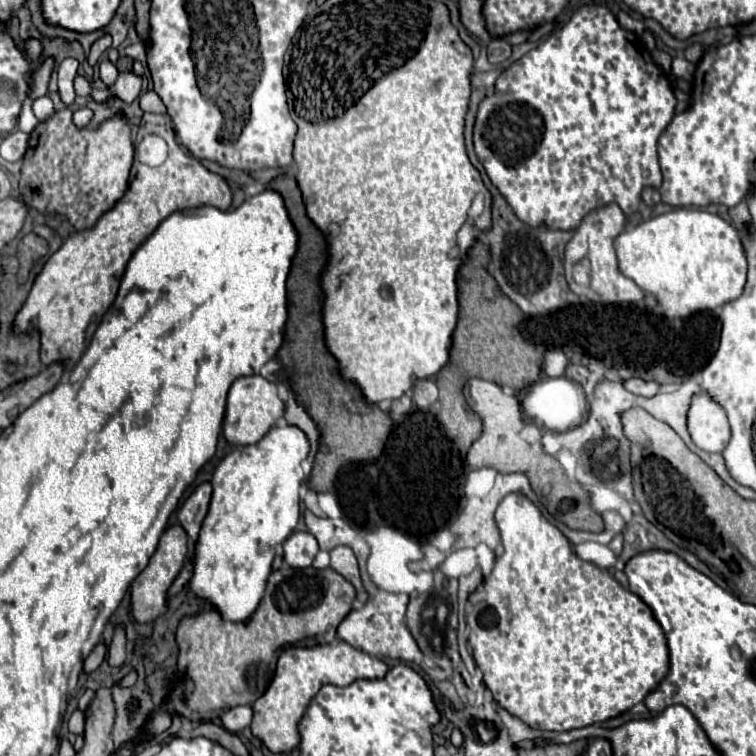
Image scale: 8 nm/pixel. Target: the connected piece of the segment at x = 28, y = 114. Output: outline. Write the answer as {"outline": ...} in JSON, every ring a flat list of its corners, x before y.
{"outline":[[26,99,26,101,24,101,24,107,22,107,20,121,18,121,18,129,24,131,24,133,30,133,36,125,38,125,38,119,36,119,36,115,32,113,32,101]]}

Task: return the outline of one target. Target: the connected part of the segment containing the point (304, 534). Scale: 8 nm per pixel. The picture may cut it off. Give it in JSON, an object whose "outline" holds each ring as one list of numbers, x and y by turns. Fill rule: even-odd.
{"outline":[[296,531,284,541,284,561,294,569,306,569,312,565,318,553,318,541,308,531]]}

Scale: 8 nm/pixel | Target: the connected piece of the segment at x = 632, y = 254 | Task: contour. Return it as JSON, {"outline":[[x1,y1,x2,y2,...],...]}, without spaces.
{"outline":[[674,209,642,221,632,229,622,231,614,239,614,249,618,255,618,271,630,277,644,293,652,293,666,317,688,317,696,311,722,307,726,301,738,297,746,283,746,255,742,253,738,231,722,217,702,209]]}

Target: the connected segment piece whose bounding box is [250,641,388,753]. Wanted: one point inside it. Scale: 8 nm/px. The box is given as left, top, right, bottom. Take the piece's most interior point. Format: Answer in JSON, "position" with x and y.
{"position":[300,673]}

